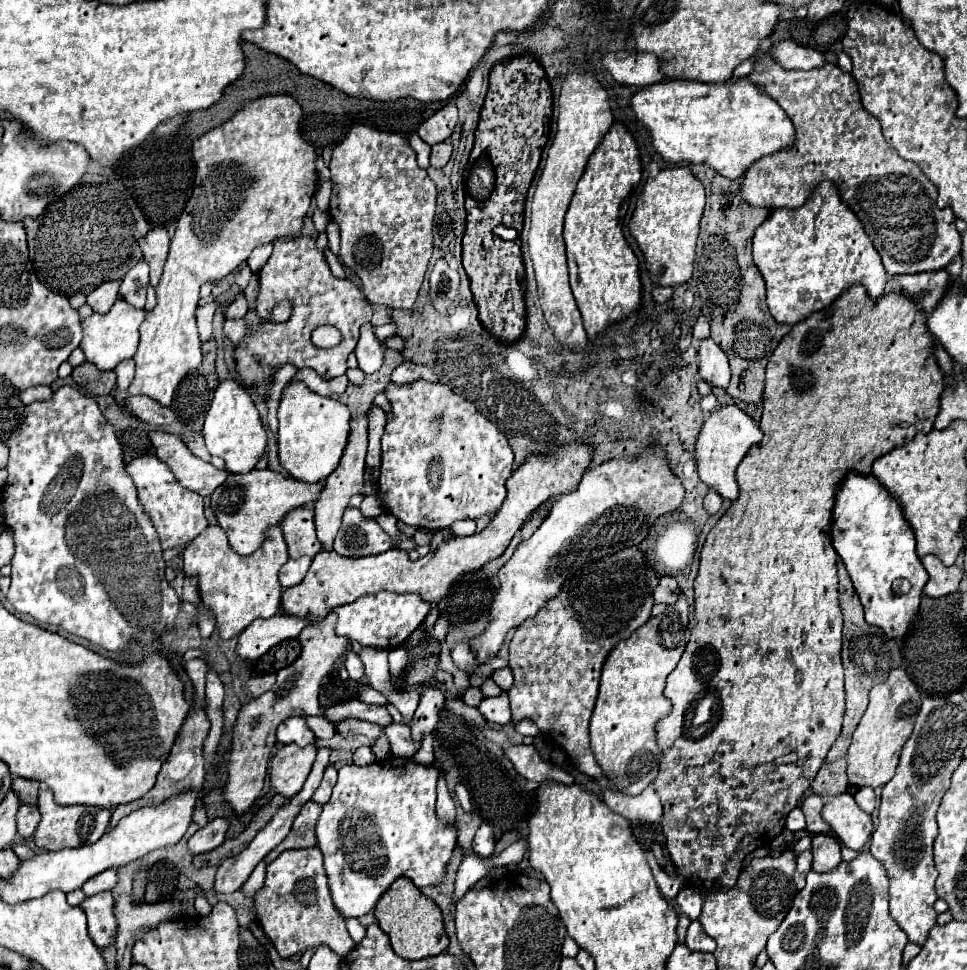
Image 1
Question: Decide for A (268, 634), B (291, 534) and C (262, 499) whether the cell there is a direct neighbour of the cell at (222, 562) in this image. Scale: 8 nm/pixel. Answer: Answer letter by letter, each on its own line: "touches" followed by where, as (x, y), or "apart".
A: touches (256, 619)
B: touches (285, 540)
C: touches (237, 551)

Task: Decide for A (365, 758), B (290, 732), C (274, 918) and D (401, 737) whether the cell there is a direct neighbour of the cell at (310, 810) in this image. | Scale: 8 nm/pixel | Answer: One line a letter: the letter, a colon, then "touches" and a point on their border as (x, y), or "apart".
A: apart
B: apart
C: touches (291, 848)
D: apart

